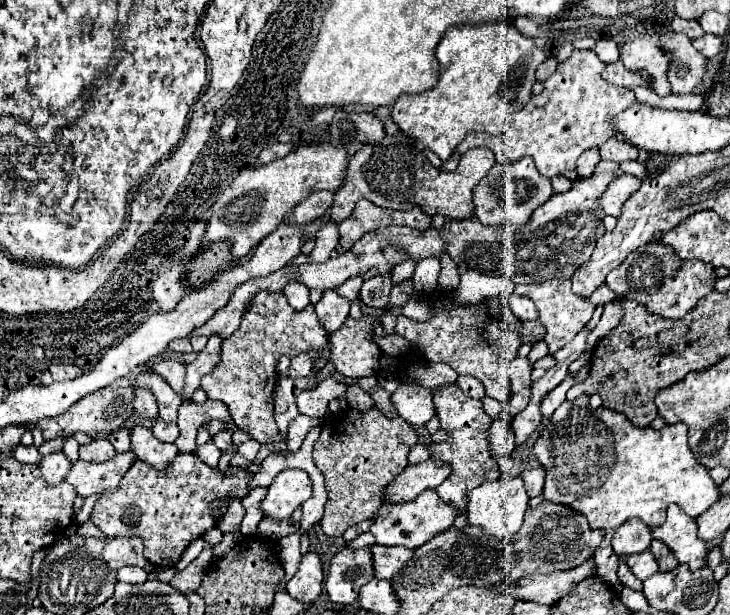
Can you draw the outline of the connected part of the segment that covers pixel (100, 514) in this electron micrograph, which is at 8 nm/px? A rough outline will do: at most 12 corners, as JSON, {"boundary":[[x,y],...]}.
{"boundary":[[197,454],[169,474],[143,460],[99,496],[107,536],[141,536],[173,568],[215,526],[209,504],[247,496],[247,470],[223,476]]}

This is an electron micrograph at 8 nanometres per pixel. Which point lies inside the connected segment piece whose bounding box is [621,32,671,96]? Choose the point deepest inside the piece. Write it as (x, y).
(644, 52)

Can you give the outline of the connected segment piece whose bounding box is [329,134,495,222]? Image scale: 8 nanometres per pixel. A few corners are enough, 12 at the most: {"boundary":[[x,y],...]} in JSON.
{"boundary":[[405,134],[349,158],[329,214],[357,200],[467,220],[495,154],[473,148],[449,174]]}

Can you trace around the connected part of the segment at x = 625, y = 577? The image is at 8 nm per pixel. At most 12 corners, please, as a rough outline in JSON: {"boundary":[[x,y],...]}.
{"boundary":[[625,560],[619,564],[617,578],[623,586],[641,590],[643,582],[633,576]]}

